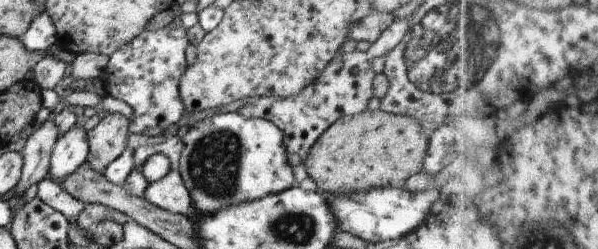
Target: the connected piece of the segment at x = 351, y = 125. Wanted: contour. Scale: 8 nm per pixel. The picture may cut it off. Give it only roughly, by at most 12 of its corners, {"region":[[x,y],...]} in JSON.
{"region":[[415,118],[337,120],[303,160],[326,195],[405,187],[423,169]]}

